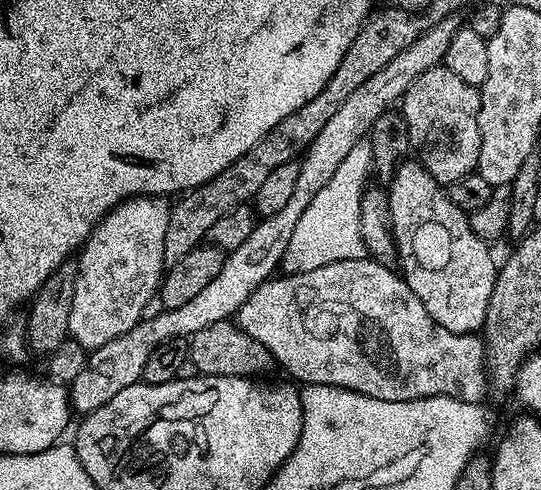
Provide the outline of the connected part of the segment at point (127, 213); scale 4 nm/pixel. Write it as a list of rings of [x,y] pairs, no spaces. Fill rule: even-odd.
[[[132,196],[129,200],[121,200],[115,208],[106,213],[96,229],[89,234],[84,247],[79,249],[80,260],[78,259],[76,264],[68,335],[79,343],[81,348],[91,350],[106,346],[110,338],[118,338],[126,334],[126,330],[140,323],[145,315],[144,307],[157,295],[162,273],[166,268],[164,243],[169,211],[169,201],[158,196]]]

